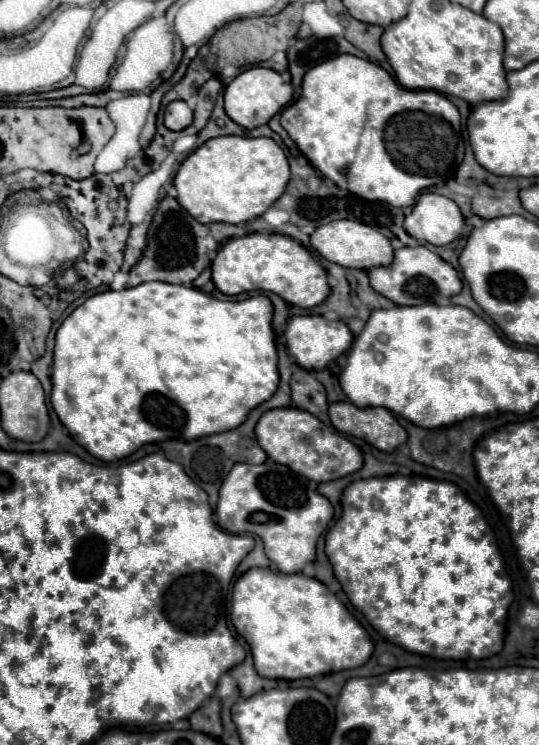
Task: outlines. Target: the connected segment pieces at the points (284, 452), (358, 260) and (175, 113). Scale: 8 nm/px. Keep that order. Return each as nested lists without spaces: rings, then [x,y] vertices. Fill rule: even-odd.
[[[296,407],[266,411],[258,419],[254,433],[258,445],[266,451],[270,459],[274,459],[280,465],[288,465],[292,471],[316,483],[346,477],[362,467],[362,453],[352,441],[348,441],[344,435],[324,425],[320,419],[312,417],[312,413]]]
[[[340,219],[340,221],[330,221],[322,227],[318,227],[310,235],[310,245],[328,261],[338,263],[342,267],[354,267],[354,269],[370,269],[370,267],[380,267],[380,265],[390,265],[392,263],[392,245],[390,241],[370,225],[364,225],[360,221],[352,219]]]
[[[172,101],[164,111],[164,125],[170,131],[182,131],[192,123],[192,109],[184,101]]]

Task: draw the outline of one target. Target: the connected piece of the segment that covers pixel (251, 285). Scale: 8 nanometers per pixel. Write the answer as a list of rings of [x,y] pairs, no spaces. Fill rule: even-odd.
[[[250,233],[228,239],[212,261],[212,281],[224,295],[238,295],[244,291],[272,291],[286,303],[304,309],[320,305],[330,291],[326,271],[312,257],[312,253],[292,237],[280,233]]]

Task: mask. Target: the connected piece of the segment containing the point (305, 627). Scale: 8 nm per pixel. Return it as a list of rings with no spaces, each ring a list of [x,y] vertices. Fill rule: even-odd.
[[[268,567],[248,569],[244,575],[236,579],[232,587],[230,619],[238,635],[242,635],[248,641],[258,675],[270,679],[294,681],[294,679],[354,669],[364,665],[374,651],[368,633],[344,607],[344,603],[324,583],[320,583],[314,577],[306,577],[304,573],[284,575],[284,573],[274,573]]]

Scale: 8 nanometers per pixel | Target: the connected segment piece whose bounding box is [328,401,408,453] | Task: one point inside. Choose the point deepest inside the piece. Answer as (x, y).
(377, 425)

